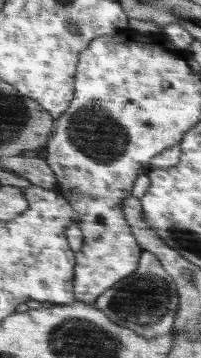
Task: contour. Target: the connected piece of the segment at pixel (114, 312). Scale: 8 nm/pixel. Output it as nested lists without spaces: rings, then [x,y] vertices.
[[[143,251],[139,268],[108,288],[93,304],[118,326],[131,330],[145,341],[153,341],[173,331],[180,306],[179,293],[173,279],[167,274],[159,259]]]

